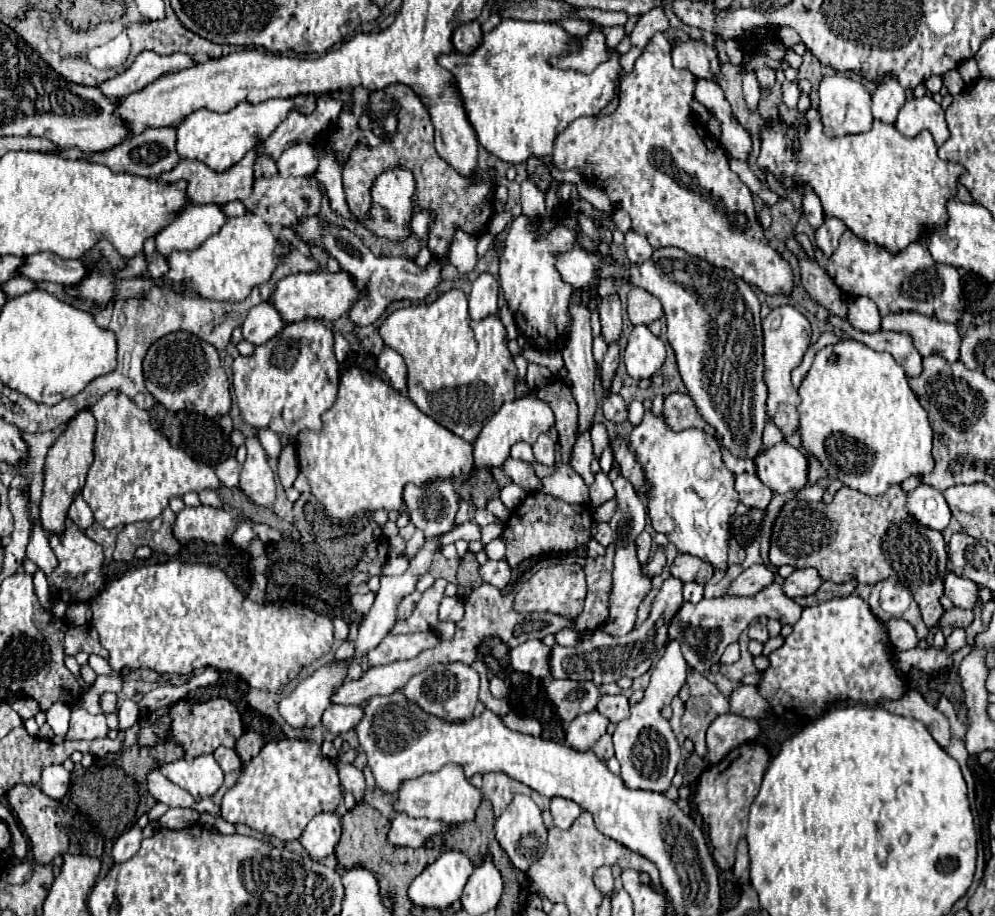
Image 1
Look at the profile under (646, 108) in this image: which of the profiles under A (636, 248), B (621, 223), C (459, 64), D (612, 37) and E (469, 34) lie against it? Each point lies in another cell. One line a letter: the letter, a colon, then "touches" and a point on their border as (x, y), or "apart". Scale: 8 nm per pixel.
A: touches (644, 237)
B: touches (626, 213)
C: touches (566, 128)
D: apart
E: apart

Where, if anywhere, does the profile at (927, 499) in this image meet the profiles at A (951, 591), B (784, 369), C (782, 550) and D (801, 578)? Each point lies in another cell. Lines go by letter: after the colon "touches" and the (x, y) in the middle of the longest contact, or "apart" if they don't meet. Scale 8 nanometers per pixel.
A: apart
B: apart
C: touches (916, 519)
D: apart

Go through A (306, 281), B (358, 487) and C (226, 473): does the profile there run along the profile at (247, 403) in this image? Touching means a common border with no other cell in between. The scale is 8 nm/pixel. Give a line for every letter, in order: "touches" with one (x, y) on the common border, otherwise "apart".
A: touches (306, 318)
B: touches (323, 413)
C: apart

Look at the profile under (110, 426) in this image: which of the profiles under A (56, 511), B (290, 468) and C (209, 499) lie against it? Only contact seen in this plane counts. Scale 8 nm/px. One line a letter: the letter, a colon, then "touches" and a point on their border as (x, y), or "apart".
A: touches (92, 449)
B: apart
C: touches (208, 489)

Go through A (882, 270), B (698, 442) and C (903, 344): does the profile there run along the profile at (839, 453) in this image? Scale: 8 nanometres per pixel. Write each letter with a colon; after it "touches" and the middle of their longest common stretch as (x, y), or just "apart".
A: apart
B: apart
C: touches (880, 351)

